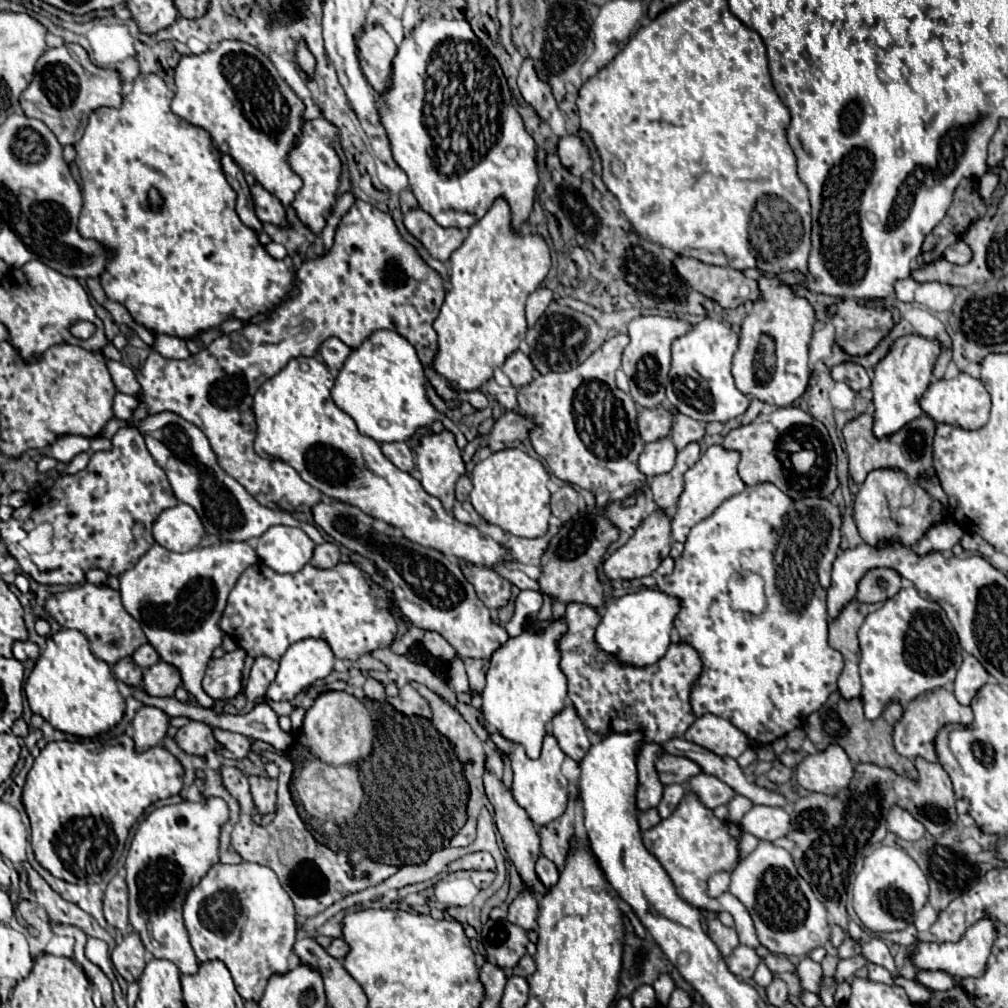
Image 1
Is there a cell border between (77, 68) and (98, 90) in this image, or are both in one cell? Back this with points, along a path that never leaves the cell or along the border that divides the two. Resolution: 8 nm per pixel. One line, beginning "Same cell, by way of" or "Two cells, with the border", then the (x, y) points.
Same cell, by way of (85, 82)

